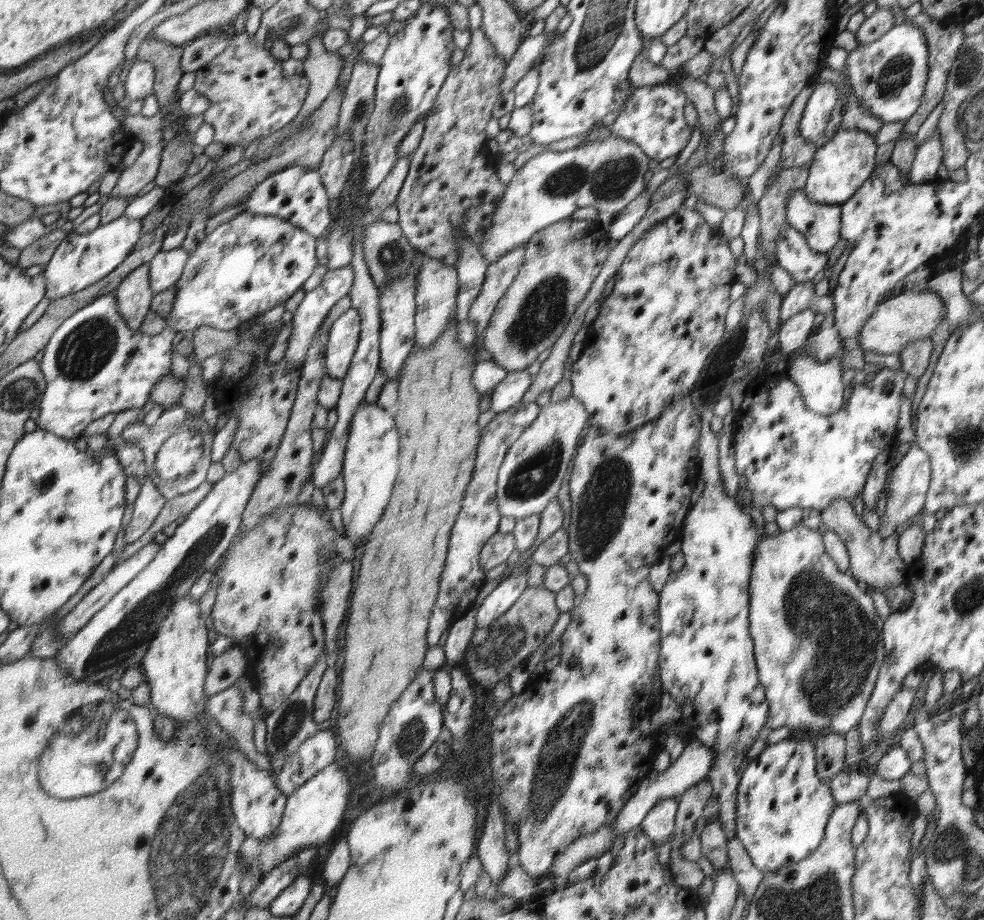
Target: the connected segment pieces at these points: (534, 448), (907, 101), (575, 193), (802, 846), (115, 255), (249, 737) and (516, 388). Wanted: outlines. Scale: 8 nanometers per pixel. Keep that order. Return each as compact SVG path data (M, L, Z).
M571 394L540 409L530 428L511 446L500 469L498 501L505 517L518 520L539 515L557 496L568 472L568 464L579 447L578 440L581 440L587 418L585 406Z
M910 23L895 24L878 40L858 46L848 53L846 67L854 98L860 102L860 107L866 108L870 116L876 116L884 123L909 122L922 106L924 93L927 92L927 77L929 76L929 42L925 32L920 27Z
M613 135L602 138L602 140L596 138L584 146L577 146L566 152L546 151L537 154L520 170L517 170L516 175L508 184L503 201L494 213L492 226L486 231L479 245L485 263L495 263L503 254L512 252L518 246L528 244L544 229L570 217L578 208L586 208L586 206L596 208L599 221L608 229L615 216L640 194L640 190L644 190L646 172L648 172L648 156L643 148L634 142L628 142Z
M793 734L786 739L768 745L756 758L752 759L748 764L746 770L743 772L742 780L739 782L738 794L738 816L736 817L736 832L735 837L740 840L747 850L752 863L762 875L766 875L768 872L772 872L792 864L792 862L804 861L804 858L810 857L812 853L820 844L822 844L824 833L826 832L827 822L831 818L831 814L835 810L835 797L831 793L831 788L828 788L828 781L820 782L816 778L816 760L814 760L814 744L807 737L802 737L798 734Z
M124 214L90 234L71 232L44 271L50 287L47 297L55 301L87 289L114 273L126 262L132 251L135 251L138 242L145 237L142 230L144 230L144 218L128 218Z
M234 685L220 694L211 696L207 707L209 714L230 734L231 738L237 740L239 750L259 767L259 772L273 773L271 760L255 749L254 723L250 713L249 715L244 713L242 705L240 688Z
M509 371L509 374L490 391L492 412L502 412L514 405L518 405L522 397L530 389L533 378L528 371Z

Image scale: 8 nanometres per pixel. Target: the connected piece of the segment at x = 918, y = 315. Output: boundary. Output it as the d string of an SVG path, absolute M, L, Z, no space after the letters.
M924 290L920 294L916 294L916 292L904 292L904 294L901 294L900 292L900 296L896 294L889 298L886 302L880 304L875 312L871 314L866 324L860 329L859 345L863 350L872 350L872 352L877 352L878 354L898 353L910 341L923 340L923 336L931 338L933 330L938 326L944 314L944 309L945 302L935 292L929 292L929 290Z

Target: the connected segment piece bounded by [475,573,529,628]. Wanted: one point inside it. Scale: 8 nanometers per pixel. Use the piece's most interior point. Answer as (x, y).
(501, 599)

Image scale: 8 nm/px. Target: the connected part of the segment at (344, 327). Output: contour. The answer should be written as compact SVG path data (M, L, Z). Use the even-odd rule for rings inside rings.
M350 308L337 318L329 330L326 345L326 373L328 377L344 379L354 360L359 337L362 336L362 316Z

